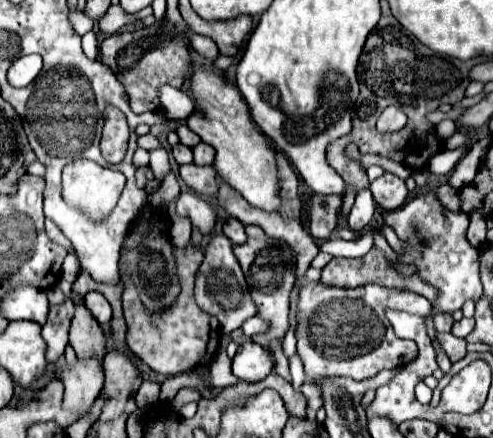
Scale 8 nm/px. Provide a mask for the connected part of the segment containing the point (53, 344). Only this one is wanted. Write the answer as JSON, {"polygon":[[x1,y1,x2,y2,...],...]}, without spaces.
{"polygon":[[67,299,61,305,51,305,47,323,43,327,43,339,47,343,47,363,57,363,63,357,63,349,67,345,69,319,73,317,73,301]]}

